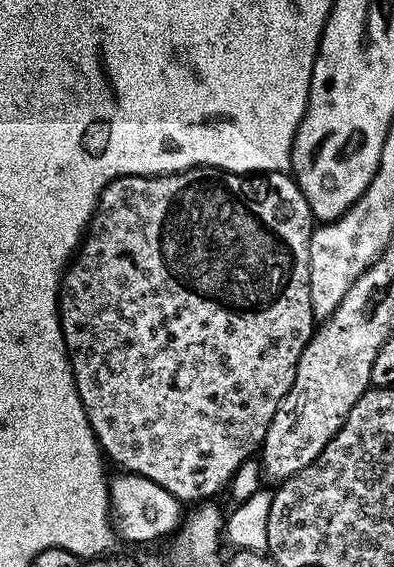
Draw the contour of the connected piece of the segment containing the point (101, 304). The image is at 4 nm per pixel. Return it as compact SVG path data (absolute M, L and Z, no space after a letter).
M194 166L191 170L182 170L176 174L154 174L153 176L121 176L113 180L103 189L99 203L95 206L95 213L87 223L87 229L80 241L79 249L75 251L72 259L63 272L63 281L59 287L59 323L63 329L63 339L67 345L67 358L71 362L71 371L75 377L75 387L81 396L81 404L87 413L91 430L95 439L99 441L99 449L108 459L111 458L119 465L120 471L137 476L145 476L145 480L153 480L153 484L161 484L165 492L178 498L180 503L199 504L204 500L211 500L214 494L219 494L231 485L231 477L241 468L243 461L252 457L262 447L265 432L269 432L269 424L289 388L293 388L293 380L297 372L297 364L301 360L301 352L306 348L307 341L311 338L317 326L317 319L311 301L309 300L309 244L313 229L313 215L301 188L296 184L294 177L287 172L267 172L262 176L244 176L234 174L228 170L218 170L215 166Z

